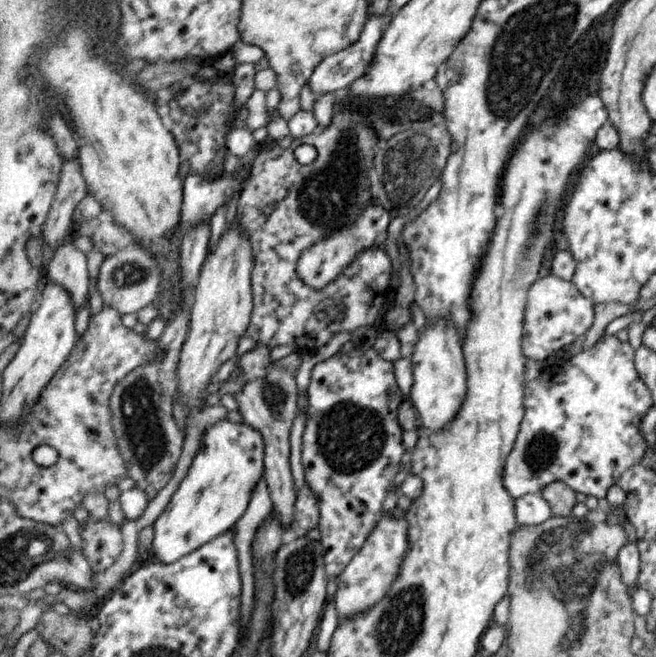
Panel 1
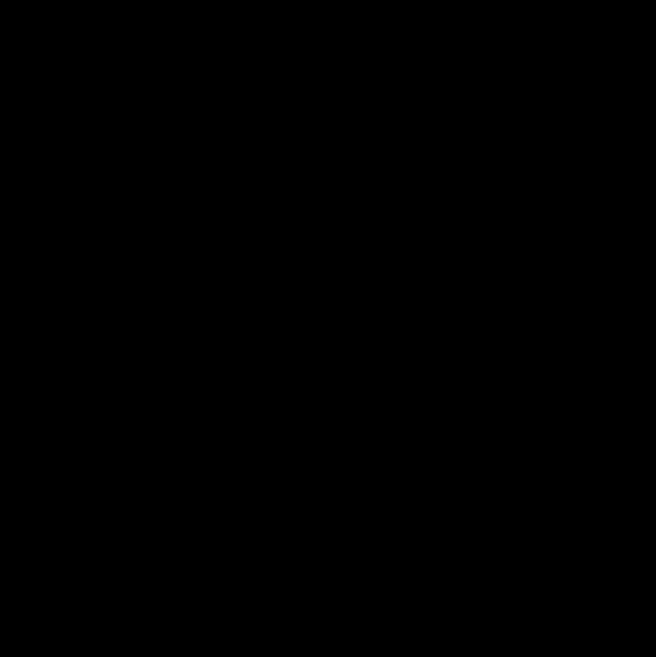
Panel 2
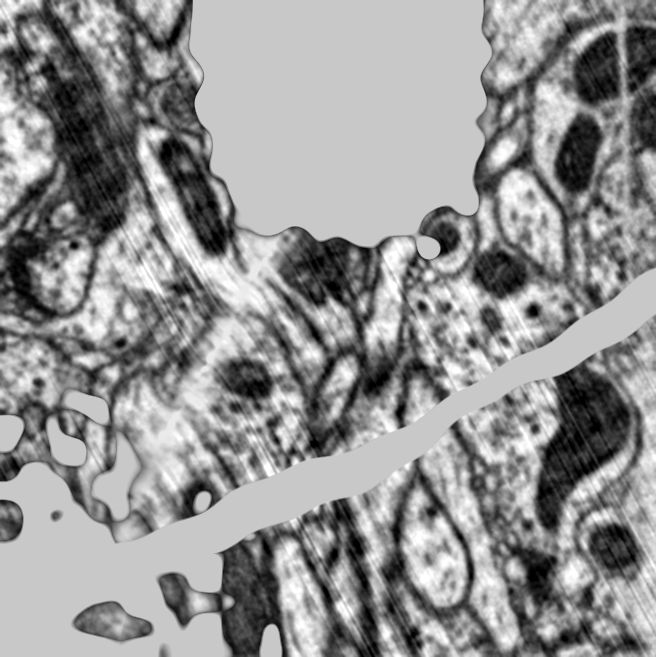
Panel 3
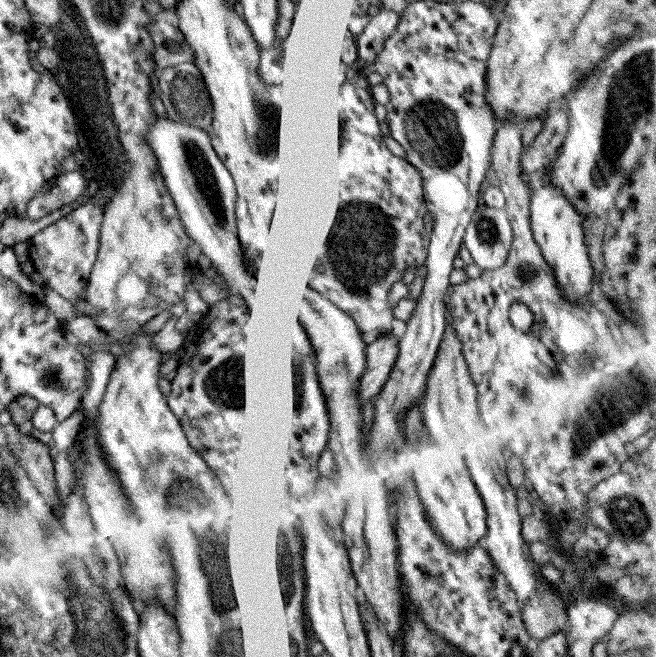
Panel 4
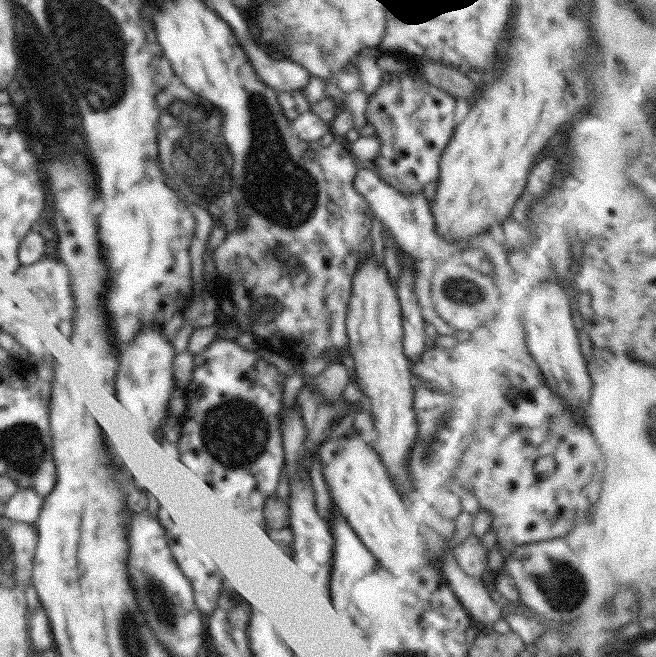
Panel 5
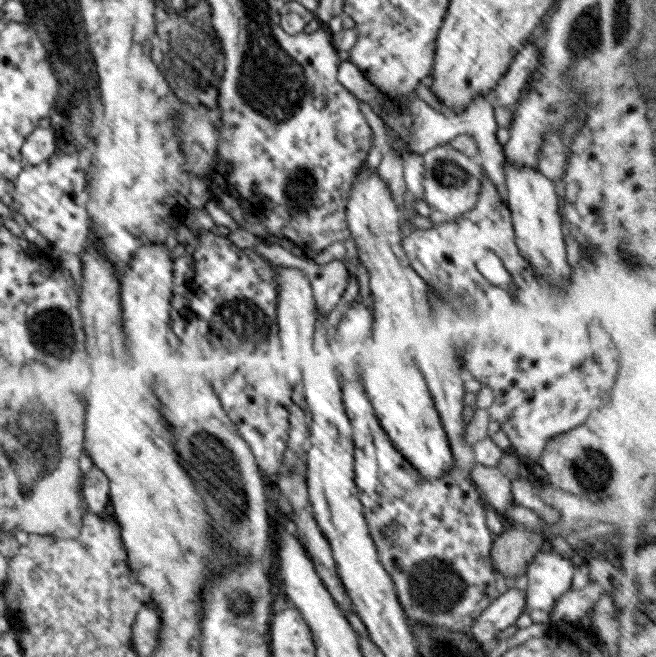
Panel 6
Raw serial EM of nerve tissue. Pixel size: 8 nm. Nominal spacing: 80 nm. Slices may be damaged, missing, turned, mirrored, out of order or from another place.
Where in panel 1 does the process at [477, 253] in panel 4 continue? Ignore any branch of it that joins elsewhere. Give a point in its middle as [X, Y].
[128, 281]

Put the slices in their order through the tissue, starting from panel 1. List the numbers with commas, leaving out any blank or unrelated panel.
1, 5, 6, 4, 3

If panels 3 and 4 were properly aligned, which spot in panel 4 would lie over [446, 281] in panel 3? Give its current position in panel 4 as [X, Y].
[480, 276]

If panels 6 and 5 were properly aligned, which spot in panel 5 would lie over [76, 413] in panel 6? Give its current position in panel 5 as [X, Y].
[23, 535]

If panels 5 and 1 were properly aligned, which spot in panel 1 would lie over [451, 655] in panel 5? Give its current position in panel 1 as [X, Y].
[117, 648]

